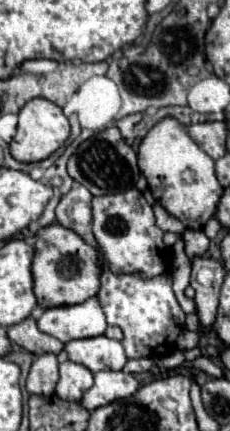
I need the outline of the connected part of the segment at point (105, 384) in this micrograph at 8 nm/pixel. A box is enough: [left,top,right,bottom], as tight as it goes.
[81,370,139,412]

